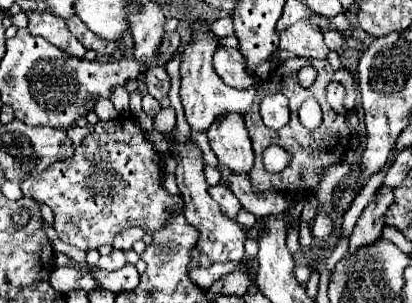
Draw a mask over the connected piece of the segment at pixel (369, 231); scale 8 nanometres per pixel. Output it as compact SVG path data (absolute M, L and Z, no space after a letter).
M382 183L368 205L364 207L362 215L356 221L356 227L350 235L350 253L358 251L364 245L372 245L382 237L382 227L384 227L384 213L394 201L394 189L386 183Z

